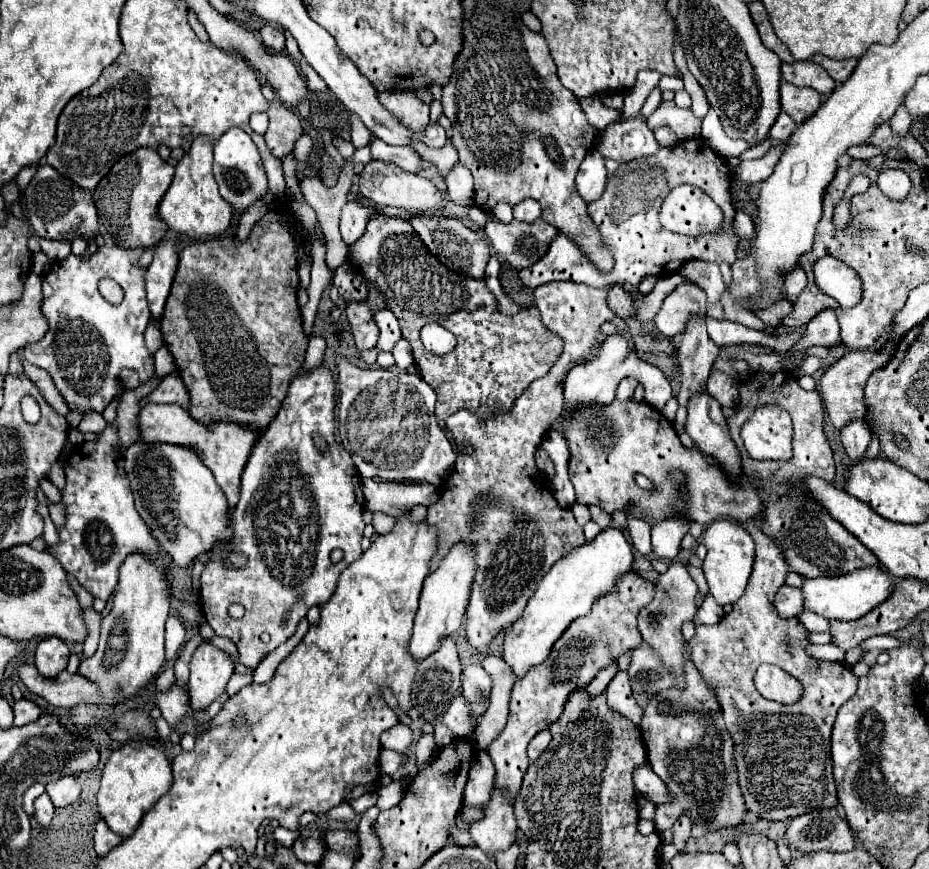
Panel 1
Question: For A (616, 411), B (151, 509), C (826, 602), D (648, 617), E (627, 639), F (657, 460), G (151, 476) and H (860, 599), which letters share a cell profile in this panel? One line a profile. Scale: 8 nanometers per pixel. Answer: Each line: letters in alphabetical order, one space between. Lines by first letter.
A F
B G
C H
D
E

